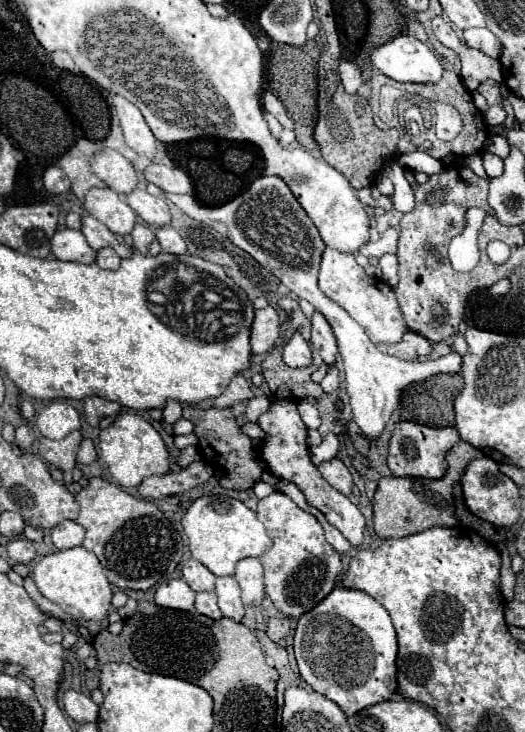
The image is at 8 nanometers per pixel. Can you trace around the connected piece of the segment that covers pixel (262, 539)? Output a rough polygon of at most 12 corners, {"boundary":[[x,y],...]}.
{"boundary":[[201,496],[181,526],[195,560],[229,576],[273,540],[229,496]]}

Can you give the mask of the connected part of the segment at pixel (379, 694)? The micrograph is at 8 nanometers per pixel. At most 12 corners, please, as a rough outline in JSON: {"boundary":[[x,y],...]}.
{"boundary":[[361,590],[299,618],[303,680],[347,716],[397,692],[397,634]]}

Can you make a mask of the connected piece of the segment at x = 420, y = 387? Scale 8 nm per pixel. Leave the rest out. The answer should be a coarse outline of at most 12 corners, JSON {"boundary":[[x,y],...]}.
{"boundary":[[437,374],[401,392],[401,418],[453,426],[461,374]]}

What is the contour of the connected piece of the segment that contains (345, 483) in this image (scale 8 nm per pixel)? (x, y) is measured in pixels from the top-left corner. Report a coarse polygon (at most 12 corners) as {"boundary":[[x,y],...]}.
{"boundary":[[339,458],[319,464],[319,472],[335,490],[349,496],[353,476]]}

